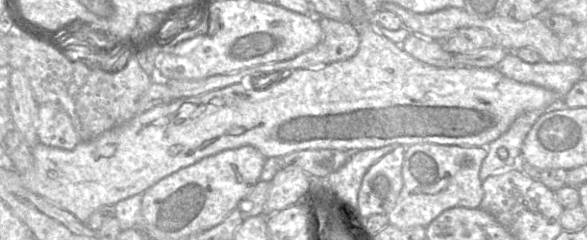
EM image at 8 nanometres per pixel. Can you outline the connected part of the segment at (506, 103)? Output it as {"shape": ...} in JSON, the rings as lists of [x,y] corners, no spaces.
{"shape":[[[372,16],[356,18],[351,22],[360,36],[360,47],[357,53],[346,60],[335,61],[324,66],[291,70],[285,79],[261,90],[247,89],[241,83],[232,84],[222,89],[213,90],[202,95],[173,99],[171,102],[155,106],[134,116],[128,122],[115,126],[89,141],[80,141],[74,149],[65,150],[47,146],[38,142],[32,147],[34,164],[31,170],[21,175],[22,183],[33,193],[42,196],[57,206],[72,213],[80,222],[86,224],[90,215],[103,205],[115,205],[117,202],[136,194],[143,194],[149,187],[161,179],[190,166],[204,157],[217,154],[223,150],[251,145],[262,152],[267,158],[283,157],[295,151],[307,149],[337,149],[342,151],[361,151],[364,149],[381,148],[391,144],[410,146],[415,144],[456,145],[461,147],[486,147],[505,133],[514,120],[520,115],[538,109],[546,109],[560,105],[560,97],[553,91],[532,84],[523,84],[502,75],[495,68],[445,67],[439,68],[419,61],[405,52],[400,45],[389,40],[375,30]]]}

